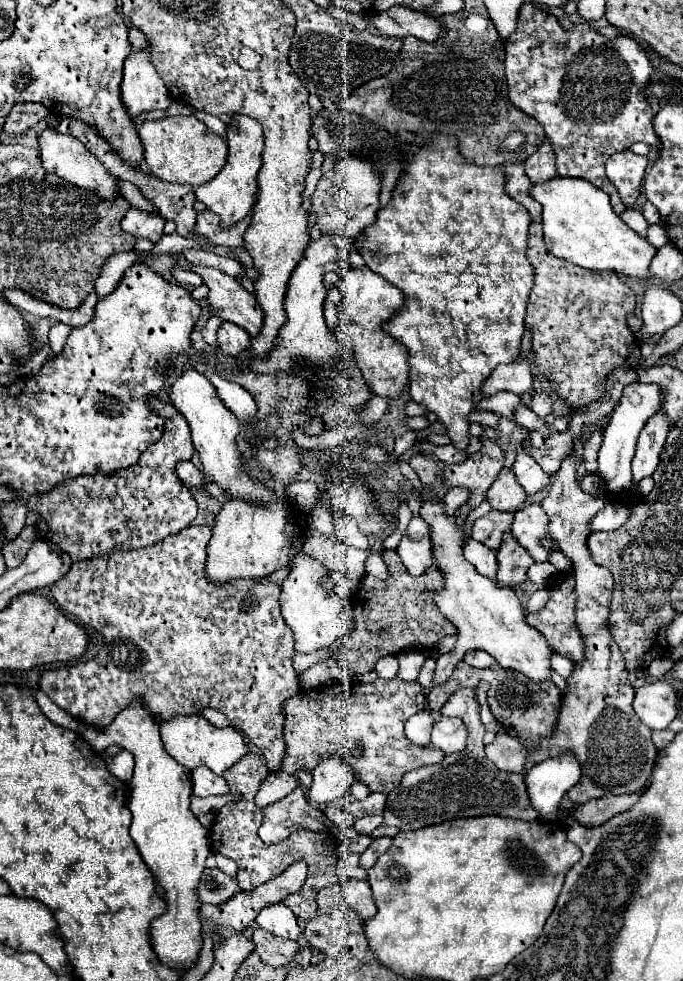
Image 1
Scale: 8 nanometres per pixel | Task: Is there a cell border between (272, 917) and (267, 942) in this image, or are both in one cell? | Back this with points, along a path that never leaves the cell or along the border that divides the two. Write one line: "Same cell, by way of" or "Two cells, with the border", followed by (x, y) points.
Two cells, with the border (254, 927), (264, 929), (266, 932), (273, 933), (273, 935), (277, 935), (277, 937), (282, 937), (283, 939), (297, 940)

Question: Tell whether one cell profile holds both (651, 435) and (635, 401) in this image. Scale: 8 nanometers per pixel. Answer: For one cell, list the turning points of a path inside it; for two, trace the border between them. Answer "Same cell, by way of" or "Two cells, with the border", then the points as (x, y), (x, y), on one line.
Two cells, with the border (635, 485), (632, 478), (632, 460), (636, 453), (639, 435), (645, 423), (661, 409)

